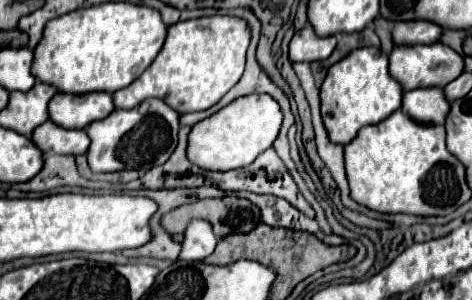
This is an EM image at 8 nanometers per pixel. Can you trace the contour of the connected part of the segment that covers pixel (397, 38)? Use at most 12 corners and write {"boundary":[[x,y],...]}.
{"boundary":[[432,21],[394,23],[396,45],[438,43],[444,29]]}

